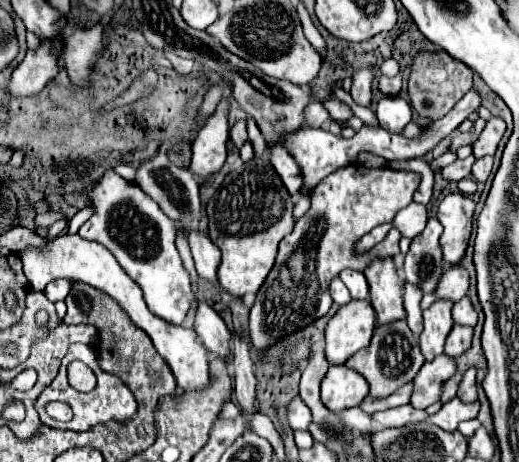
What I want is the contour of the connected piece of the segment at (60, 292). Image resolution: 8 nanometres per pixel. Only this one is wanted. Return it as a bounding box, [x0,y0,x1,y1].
[44,278,70,302]

